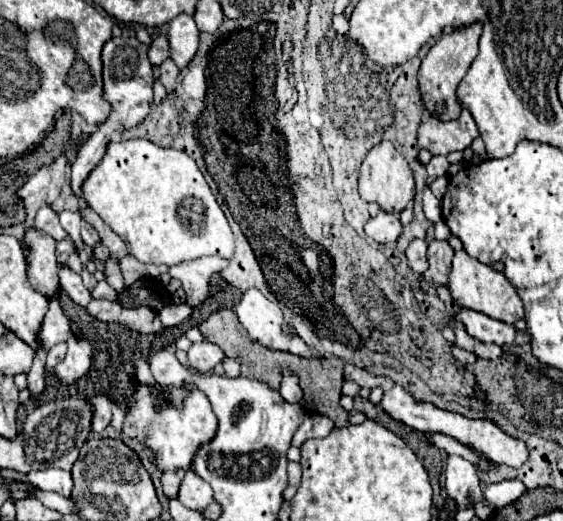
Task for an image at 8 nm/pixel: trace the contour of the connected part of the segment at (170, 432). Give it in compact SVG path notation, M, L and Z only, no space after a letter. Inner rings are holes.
M135 383L135 391L130 400L126 400L125 418L123 418L123 434L129 438L135 438L143 446L147 446L153 456L155 456L155 466L165 472L165 470L191 470L195 452L199 446L211 442L217 434L217 416L211 410L211 404L207 396L197 390L190 388L190 392L183 402L183 408L173 407L164 396L163 389L156 384L154 389L141 383ZM153 393L159 395L161 408L154 407Z

